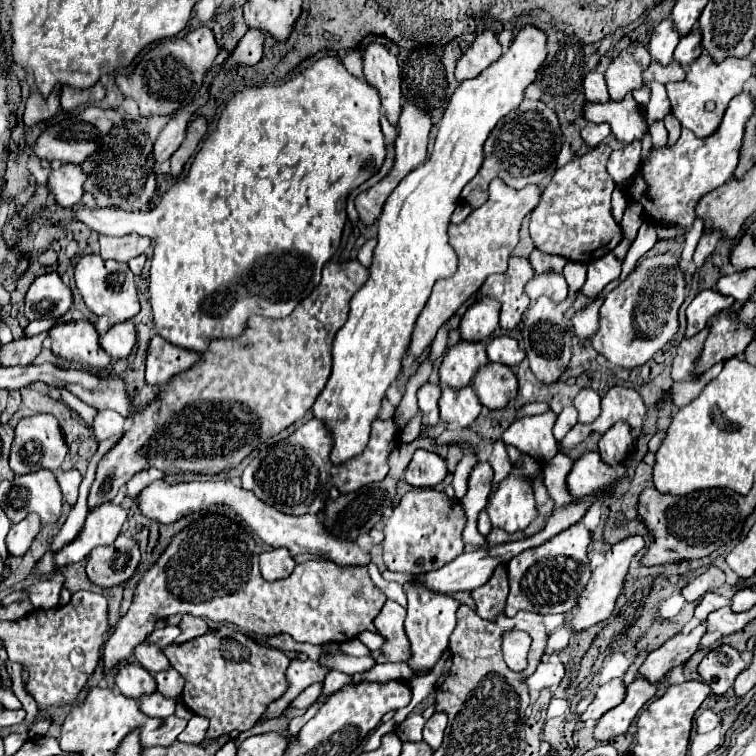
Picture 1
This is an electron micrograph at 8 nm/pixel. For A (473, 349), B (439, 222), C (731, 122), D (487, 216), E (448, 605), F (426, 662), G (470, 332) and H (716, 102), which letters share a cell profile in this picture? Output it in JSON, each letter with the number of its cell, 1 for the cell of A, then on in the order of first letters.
{"A":1,"B":2,"C":3,"D":4,"E":5,"F":5,"G":6,"H":7}

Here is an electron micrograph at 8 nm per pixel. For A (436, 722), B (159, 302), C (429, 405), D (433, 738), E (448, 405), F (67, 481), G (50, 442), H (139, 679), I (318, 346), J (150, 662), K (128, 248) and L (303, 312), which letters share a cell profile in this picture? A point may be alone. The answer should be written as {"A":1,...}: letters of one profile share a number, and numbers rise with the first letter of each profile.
{"A":1,"B":2,"C":3,"D":1,"E":4,"F":5,"G":6,"H":7,"I":8,"J":9,"K":10,"L":8}

